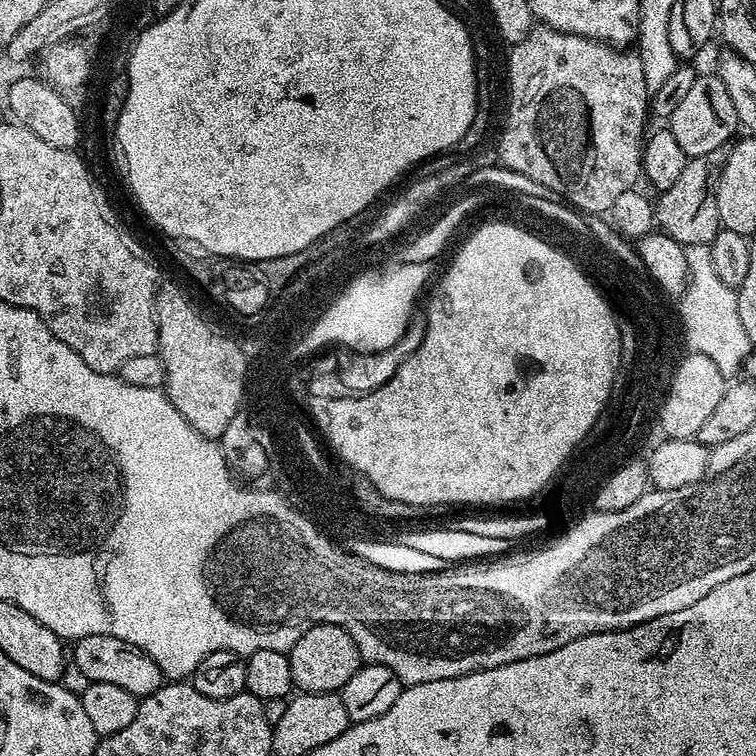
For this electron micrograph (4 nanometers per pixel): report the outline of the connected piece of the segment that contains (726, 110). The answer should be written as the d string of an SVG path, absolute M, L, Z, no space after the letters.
M716 74L697 75L694 86L690 86L680 105L675 108L674 114L666 121L667 127L678 141L678 146L682 146L682 150L689 158L719 153L721 151L719 148L723 149L737 135L735 132L738 132L739 123L740 119L734 110L734 101Z

